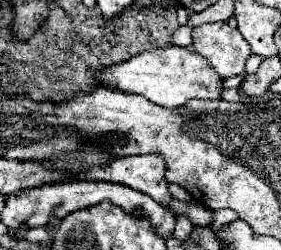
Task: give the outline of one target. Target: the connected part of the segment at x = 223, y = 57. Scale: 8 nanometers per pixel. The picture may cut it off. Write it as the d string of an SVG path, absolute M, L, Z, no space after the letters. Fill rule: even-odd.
M221 22L203 24L193 30L193 44L221 78L231 78L245 72L245 62L251 48L245 44L245 38L237 28Z

